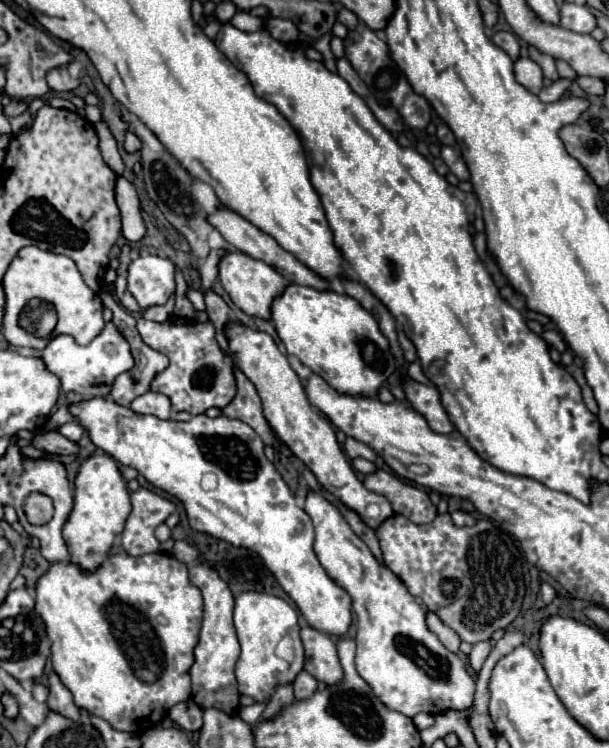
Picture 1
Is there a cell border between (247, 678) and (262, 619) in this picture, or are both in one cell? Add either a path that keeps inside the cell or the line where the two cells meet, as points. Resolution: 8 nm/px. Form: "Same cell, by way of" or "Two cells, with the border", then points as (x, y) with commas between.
Same cell, by way of (259, 648)

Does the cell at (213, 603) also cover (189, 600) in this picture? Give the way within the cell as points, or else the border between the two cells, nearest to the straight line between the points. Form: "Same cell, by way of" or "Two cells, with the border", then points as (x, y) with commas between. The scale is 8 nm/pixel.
Two cells, with the border (189, 566), (190, 583), (200, 590), (203, 599), (203, 617), (200, 632), (198, 633), (197, 645), (194, 647), (194, 662), (188, 671), (191, 681)

